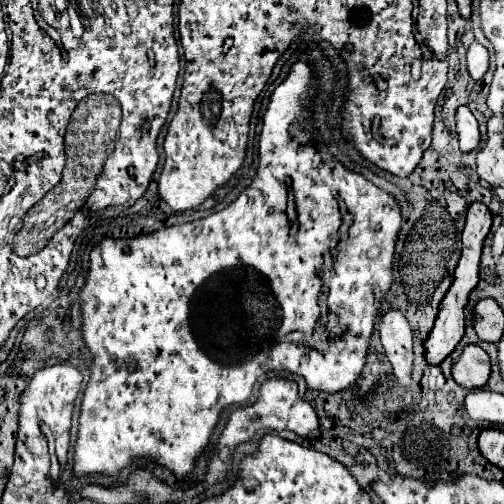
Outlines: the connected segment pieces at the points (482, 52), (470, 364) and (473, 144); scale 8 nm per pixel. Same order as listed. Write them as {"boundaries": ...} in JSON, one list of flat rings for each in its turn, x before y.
{"boundaries":[[[472,42,472,46,468,48,466,62,468,62,468,72,470,72,472,80,474,80,474,82,482,80,482,76,484,76,486,70,488,70,488,50,486,50,482,44]],[[466,346,458,362,452,366,452,376,464,388,482,388,490,378,490,356,480,346]],[[460,106,456,110,456,126,458,126,460,150,462,152,476,150,480,144,480,128,478,128,478,120,474,118,468,106]]]}

